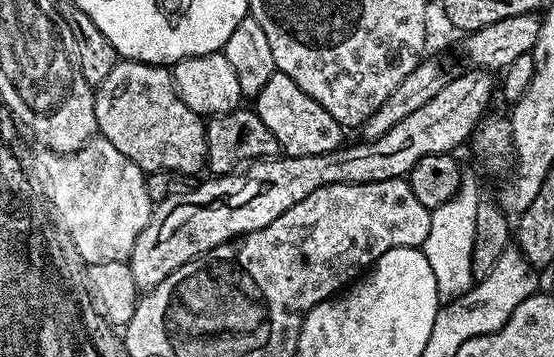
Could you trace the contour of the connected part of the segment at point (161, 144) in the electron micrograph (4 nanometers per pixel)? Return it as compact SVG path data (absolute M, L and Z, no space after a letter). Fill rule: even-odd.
M117 60L114 71L95 90L93 101L99 136L114 143L140 169L183 175L205 168L208 159L205 118L182 103L172 82L171 68Z

